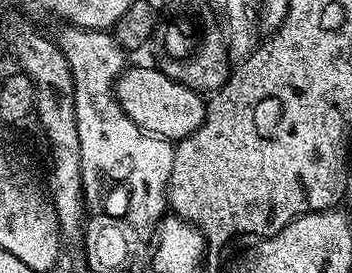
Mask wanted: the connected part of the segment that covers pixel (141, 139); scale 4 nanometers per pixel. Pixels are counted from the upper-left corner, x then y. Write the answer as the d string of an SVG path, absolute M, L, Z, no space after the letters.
M65 24L63 28L58 44L70 63L74 79L74 111L78 120L85 198L100 199L112 183L118 183L126 189L126 207L132 210L134 221L149 223L160 219L168 209L173 142L145 132L121 109L115 92L116 81L126 68L126 50L115 36L103 29L80 29L77 25Z

